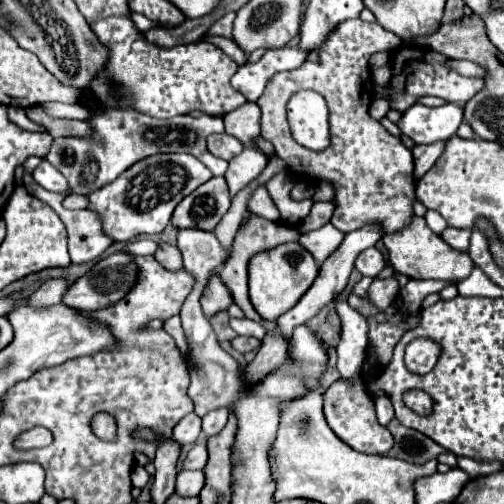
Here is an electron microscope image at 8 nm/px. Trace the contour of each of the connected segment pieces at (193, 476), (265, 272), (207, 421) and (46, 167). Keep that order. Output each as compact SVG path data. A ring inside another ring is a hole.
M182 470L182 472L178 472L176 492L180 496L198 496L200 490L202 490L202 486L204 486L204 474L202 474L202 470L196 470L196 472Z
M286 242L286 244L272 248L272 250L258 252L256 256L250 258L250 264L248 264L250 300L256 308L256 312L264 320L280 318L312 286L312 282L316 280L316 274L318 274L318 268L314 264L312 254L306 248L302 248L298 242Z
M226 408L212 410L202 418L202 430L206 432L206 436L214 436L226 426L226 420L228 420L228 410Z
M42 160L42 164L34 170L34 180L50 192L68 192L70 190L68 180L54 166L50 166L46 160Z

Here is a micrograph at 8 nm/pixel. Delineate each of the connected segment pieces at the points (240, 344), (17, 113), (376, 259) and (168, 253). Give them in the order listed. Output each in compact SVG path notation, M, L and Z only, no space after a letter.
M236 336L232 340L232 348L238 350L238 352L242 352L242 354L246 354L250 350L256 350L258 346L260 346L260 340L256 340L252 336Z
M8 108L8 120L14 122L16 126L24 128L24 130L40 130L40 132L44 132L44 128L36 126L36 124L26 116L26 112L24 112L22 108Z
M366 248L364 252L358 254L356 258L356 268L364 274L364 276L370 276L370 278L376 278L382 268L384 268L384 256L380 254L378 248Z
M160 242L158 244L158 250L154 254L154 258L168 270L178 270L182 268L182 256L180 256L180 250L172 244L166 244L166 242Z

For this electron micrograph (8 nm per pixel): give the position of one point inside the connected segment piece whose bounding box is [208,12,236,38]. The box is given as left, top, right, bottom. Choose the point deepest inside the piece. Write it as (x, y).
(223, 27)

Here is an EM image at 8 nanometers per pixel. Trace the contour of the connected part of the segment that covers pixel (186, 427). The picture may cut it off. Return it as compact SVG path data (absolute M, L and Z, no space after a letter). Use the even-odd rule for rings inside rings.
M192 412L188 416L184 416L176 428L174 428L174 440L180 444L180 446L186 446L186 444L194 444L196 438L200 434L200 418Z

